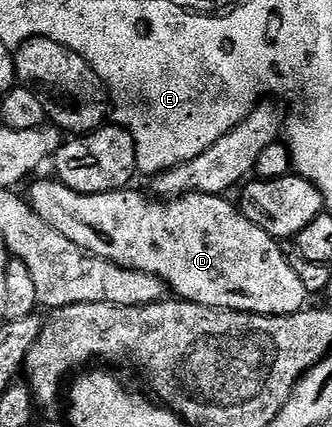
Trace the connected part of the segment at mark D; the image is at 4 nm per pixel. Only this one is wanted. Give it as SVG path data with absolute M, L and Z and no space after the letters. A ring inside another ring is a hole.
M57 179L37 180L33 181L28 200L36 214L91 256L162 280L175 297L228 312L250 312L254 316L290 316L307 307L304 282L300 282L296 270L292 270L279 241L260 230L260 226L252 223L235 205L233 208L229 199L192 193L163 202L158 198L149 200L144 193L135 190L82 196Z

